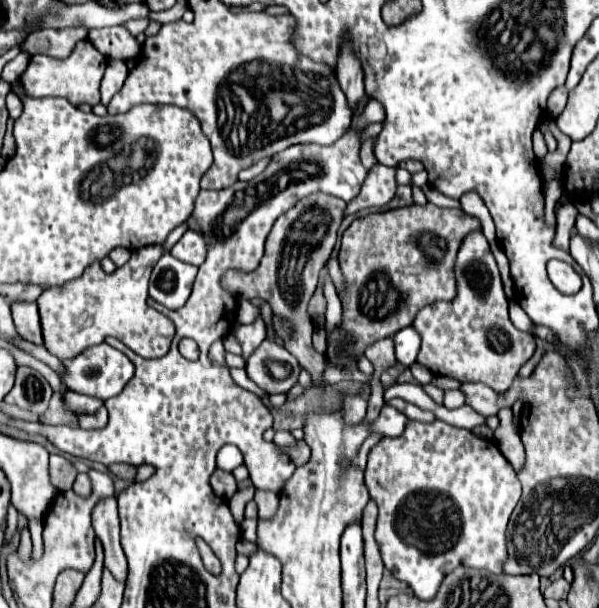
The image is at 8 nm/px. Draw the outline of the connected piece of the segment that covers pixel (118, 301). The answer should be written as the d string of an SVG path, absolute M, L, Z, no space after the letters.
M146 245L146 249L134 251L130 261L114 273L104 273L100 261L96 261L82 273L82 277L70 281L62 289L44 291L38 297L38 309L46 349L64 361L112 335L144 359L162 357L170 349L174 323L166 315L148 307L146 299L150 271L164 253L164 245Z

